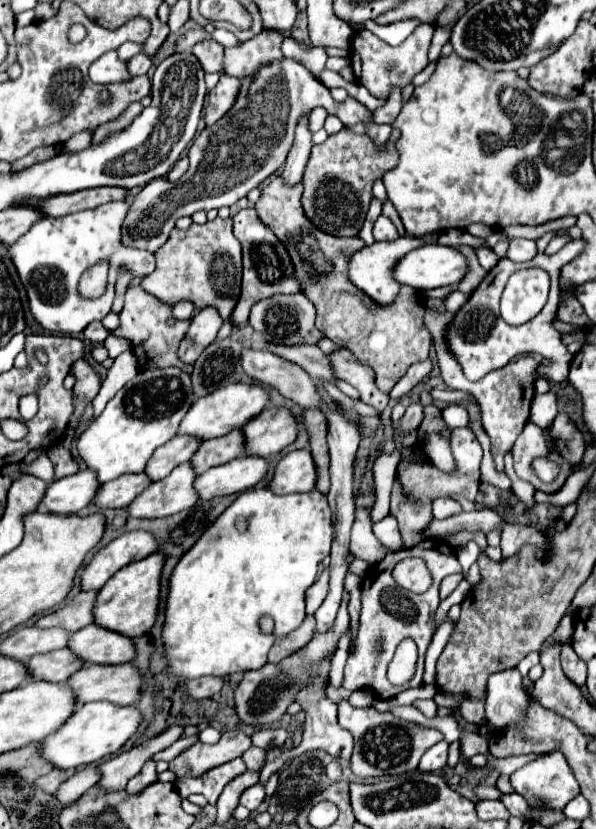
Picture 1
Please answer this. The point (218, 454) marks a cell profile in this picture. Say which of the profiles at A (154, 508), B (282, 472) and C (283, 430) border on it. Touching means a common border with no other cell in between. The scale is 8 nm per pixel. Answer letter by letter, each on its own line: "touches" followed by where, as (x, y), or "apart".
A: touches (193, 468)
B: apart
C: touches (243, 441)

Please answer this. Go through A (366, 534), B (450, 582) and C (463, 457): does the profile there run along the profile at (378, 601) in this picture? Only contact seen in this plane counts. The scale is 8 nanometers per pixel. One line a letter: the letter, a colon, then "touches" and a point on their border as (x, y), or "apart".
A: touches (380, 560)
B: touches (442, 580)
C: touches (412, 546)

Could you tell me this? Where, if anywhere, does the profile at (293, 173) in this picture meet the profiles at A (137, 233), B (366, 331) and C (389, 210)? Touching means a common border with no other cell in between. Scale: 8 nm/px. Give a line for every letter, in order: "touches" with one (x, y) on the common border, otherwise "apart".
A: touches (293, 140)
B: touches (286, 184)
C: apart

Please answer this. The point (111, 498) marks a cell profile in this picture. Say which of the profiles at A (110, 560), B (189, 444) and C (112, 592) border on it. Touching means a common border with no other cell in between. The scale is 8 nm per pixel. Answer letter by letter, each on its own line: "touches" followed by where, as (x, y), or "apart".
A: apart
B: touches (147, 476)
C: apart

